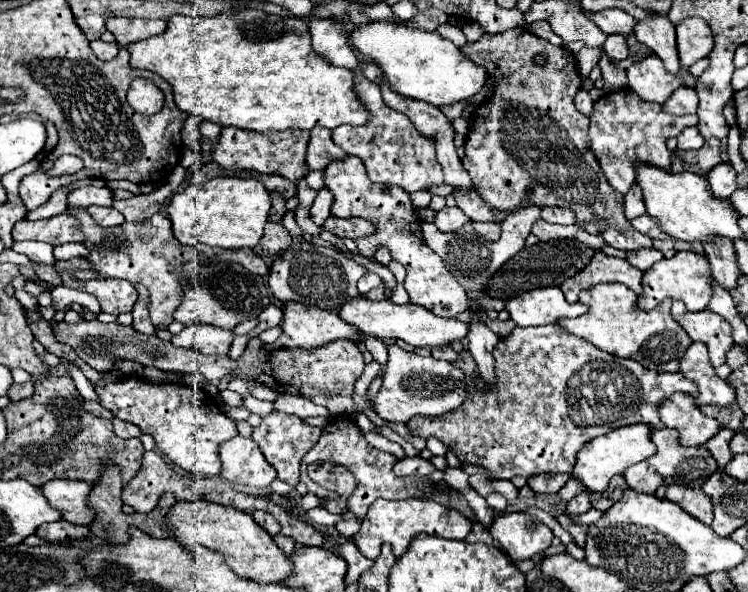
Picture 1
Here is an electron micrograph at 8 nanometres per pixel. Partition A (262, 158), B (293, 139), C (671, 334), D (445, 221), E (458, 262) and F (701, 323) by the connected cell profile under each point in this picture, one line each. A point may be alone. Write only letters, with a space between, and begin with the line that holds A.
A B
C
D
E
F

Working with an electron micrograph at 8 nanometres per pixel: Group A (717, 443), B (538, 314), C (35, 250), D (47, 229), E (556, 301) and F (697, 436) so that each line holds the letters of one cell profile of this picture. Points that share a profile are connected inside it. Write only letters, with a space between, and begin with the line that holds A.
A
B E
C
D
F

